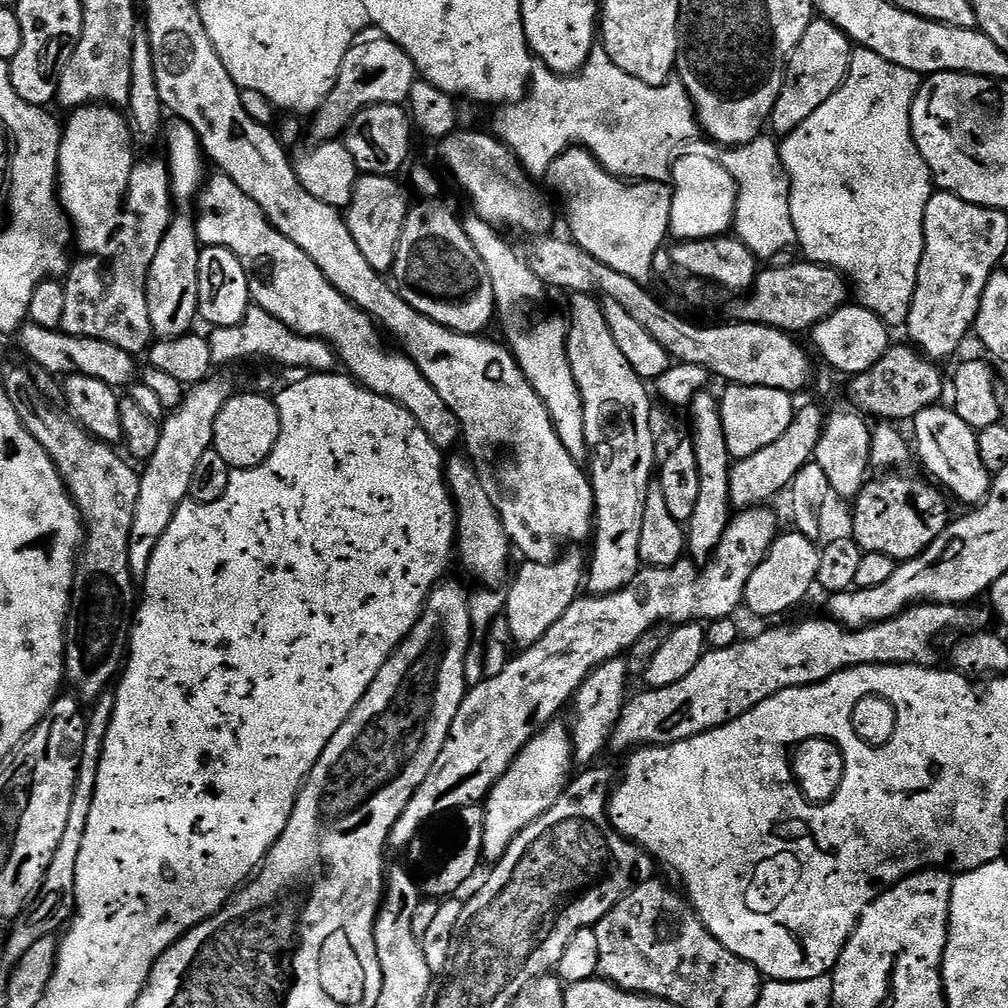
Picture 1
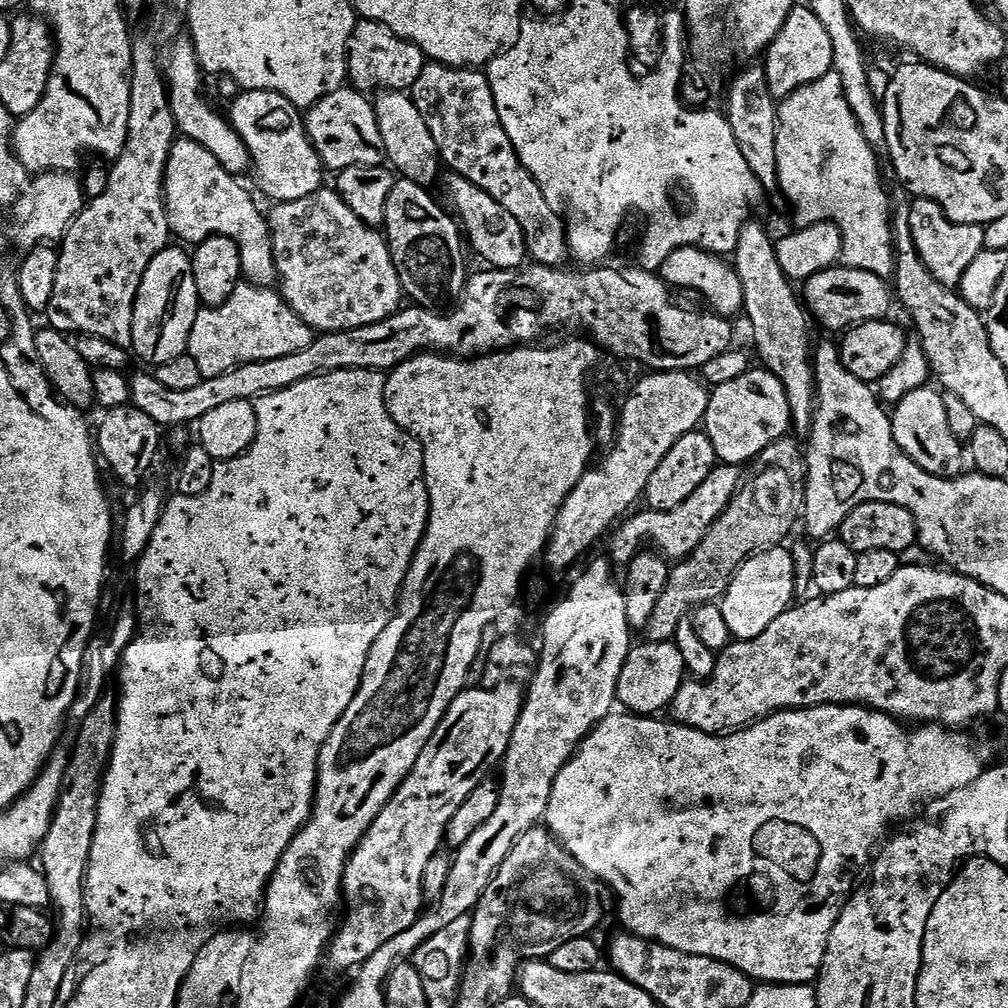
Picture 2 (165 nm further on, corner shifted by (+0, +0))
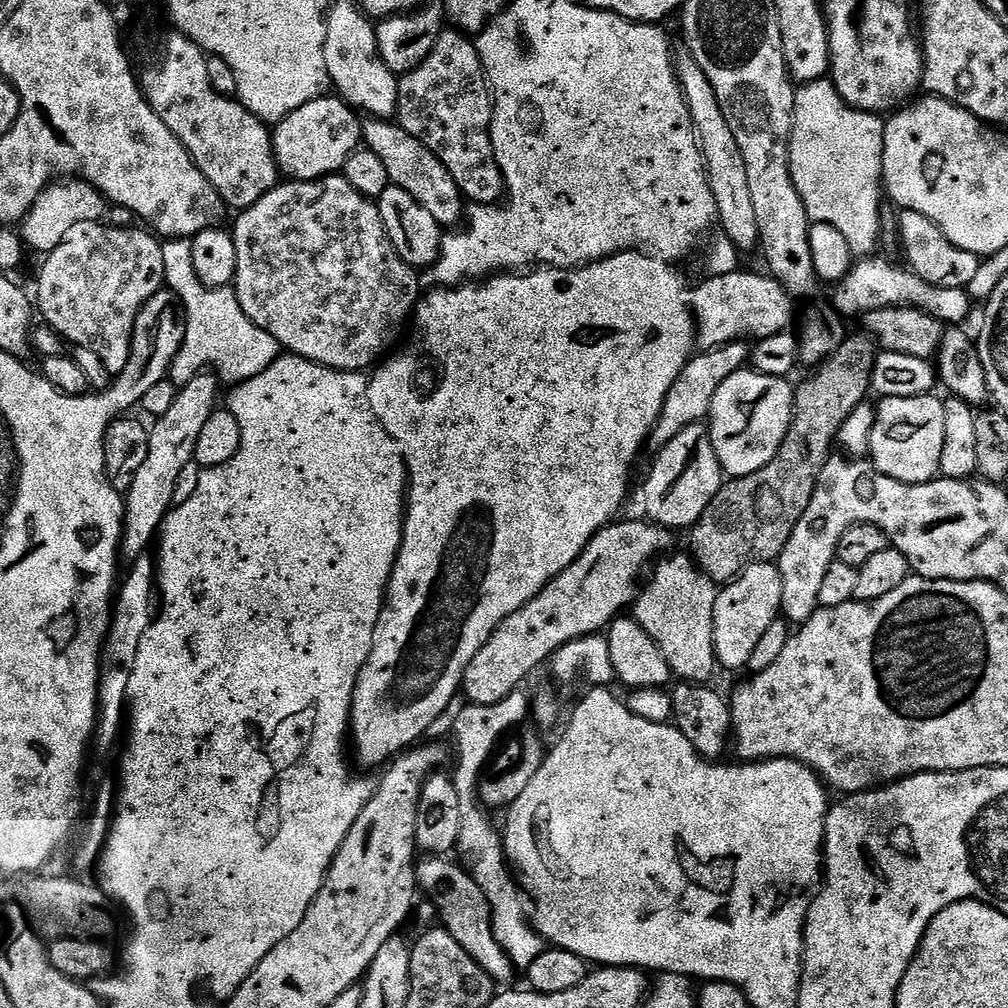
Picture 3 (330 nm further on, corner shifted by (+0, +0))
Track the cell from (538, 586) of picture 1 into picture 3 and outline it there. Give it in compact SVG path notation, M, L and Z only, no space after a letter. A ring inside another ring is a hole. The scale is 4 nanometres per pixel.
M745 341L723 344L718 348L707 349L693 355L686 367L669 388L656 426L648 439L649 447L654 450L664 448L688 424L703 421L712 409L712 400L717 388L730 374L739 372L750 358L750 348Z

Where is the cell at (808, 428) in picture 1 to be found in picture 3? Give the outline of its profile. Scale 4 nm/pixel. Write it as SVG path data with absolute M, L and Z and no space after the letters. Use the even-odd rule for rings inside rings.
M643 518L644 520L624 519L617 519L615 522L607 524L602 530L598 530L598 534L594 534L594 538L590 538L590 542L582 550L580 557L570 566L566 566L566 570L562 570L554 577L533 600L526 602L526 606L522 606L517 612L510 614L510 618L503 620L486 642L486 646L482 646L482 650L478 650L478 654L474 654L474 662L470 662L470 666L466 666L462 685L463 695L468 695L472 699L469 701L473 705L487 706L507 701L508 695L539 664L547 665L559 648L583 636L603 633L609 624L625 611L623 608L627 604L629 607L635 601L638 595L638 585L641 583L646 569L657 557L671 549L668 547L672 544L673 533L663 524L655 523L648 518Z

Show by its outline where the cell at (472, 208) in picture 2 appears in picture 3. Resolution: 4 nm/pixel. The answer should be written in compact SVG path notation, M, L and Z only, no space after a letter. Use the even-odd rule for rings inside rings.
M368 118L362 124L362 140L367 151L374 153L382 161L382 166L386 166L391 187L406 190L410 198L414 198L419 204L426 206L430 214L434 214L441 226L456 226L461 223L466 204L460 195L460 188L454 178L450 178L450 170L446 170L446 166L442 166L438 157L425 144L418 142L414 134L406 134L406 130L402 130L402 126L391 119Z

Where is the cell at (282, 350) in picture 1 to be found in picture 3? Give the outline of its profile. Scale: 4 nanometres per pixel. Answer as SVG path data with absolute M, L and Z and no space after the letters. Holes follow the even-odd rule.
M173 237L163 243L163 272L165 285L175 293L177 301L182 305L184 319L183 341L168 375L170 381L178 388L185 386L206 369L212 369L225 385L235 386L243 380L262 374L262 370L266 370L280 357L282 354L280 343L266 329L246 316L246 310L242 310L236 297L235 287L210 288L201 282L194 271L193 246L189 237Z

